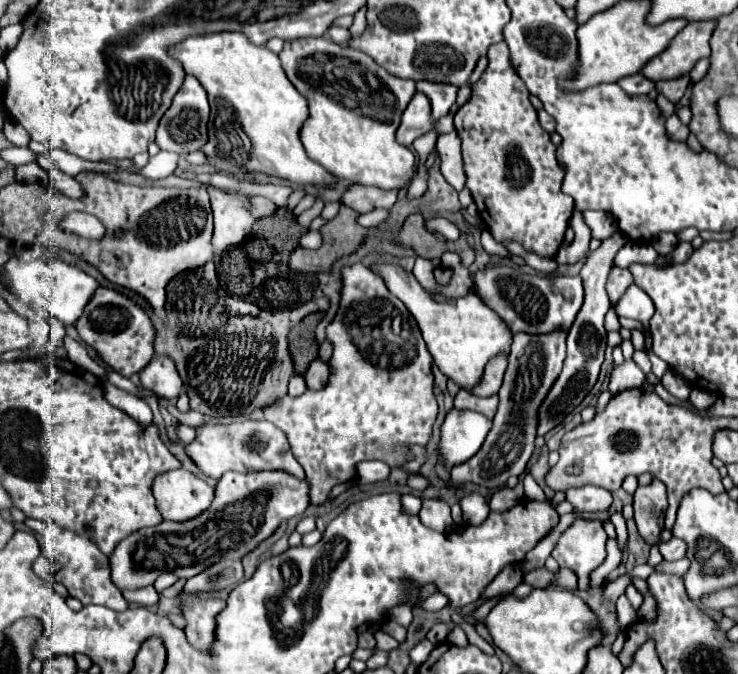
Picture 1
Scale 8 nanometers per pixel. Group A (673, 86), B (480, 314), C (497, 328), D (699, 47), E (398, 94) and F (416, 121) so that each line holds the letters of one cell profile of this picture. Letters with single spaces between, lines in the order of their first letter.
A
B C
D
E
F

